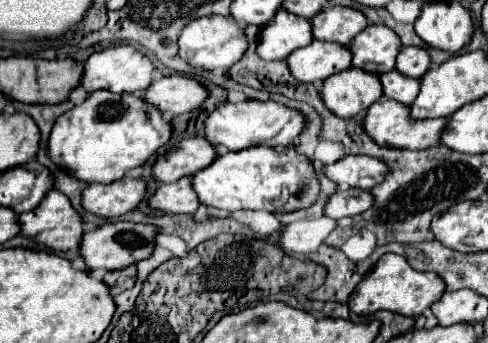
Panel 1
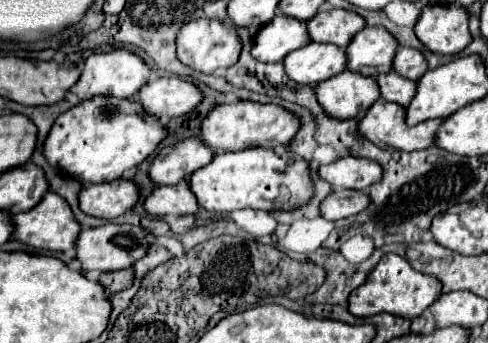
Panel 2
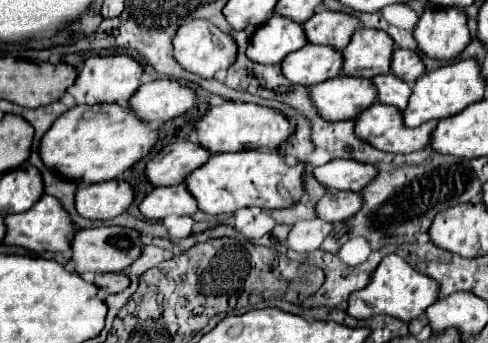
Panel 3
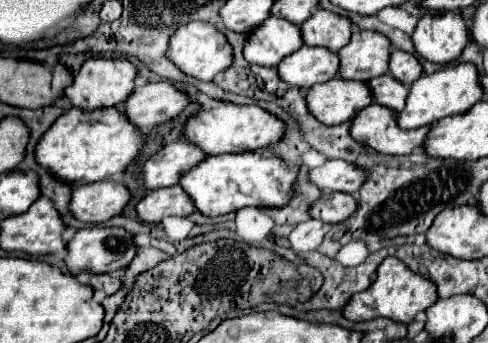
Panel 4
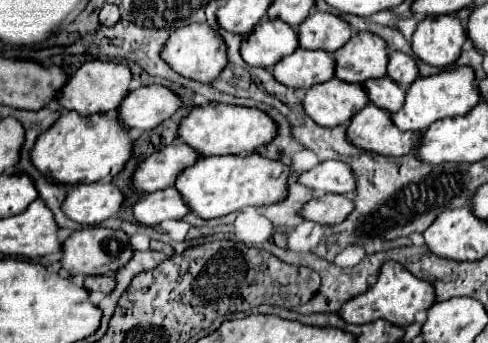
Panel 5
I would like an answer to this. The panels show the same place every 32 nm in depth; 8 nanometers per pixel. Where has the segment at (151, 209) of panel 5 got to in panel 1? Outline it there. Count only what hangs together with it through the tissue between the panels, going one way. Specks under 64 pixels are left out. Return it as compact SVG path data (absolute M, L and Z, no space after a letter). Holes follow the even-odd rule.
M182 178L174 184L160 184L154 196L148 198L148 206L164 214L194 214L200 202L190 178Z

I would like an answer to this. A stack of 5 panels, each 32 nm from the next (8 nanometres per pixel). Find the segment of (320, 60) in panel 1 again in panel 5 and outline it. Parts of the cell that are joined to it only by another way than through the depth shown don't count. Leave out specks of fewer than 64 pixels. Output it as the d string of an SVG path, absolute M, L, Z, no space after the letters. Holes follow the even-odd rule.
M294 50L272 66L272 76L288 88L310 88L334 78L334 58L324 50Z

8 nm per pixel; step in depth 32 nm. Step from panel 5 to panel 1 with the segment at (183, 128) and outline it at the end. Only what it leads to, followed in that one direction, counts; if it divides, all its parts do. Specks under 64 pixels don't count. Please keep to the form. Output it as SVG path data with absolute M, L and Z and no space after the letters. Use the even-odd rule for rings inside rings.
M244 100L238 104L222 104L218 106L204 122L204 138L212 142L212 146L222 146L226 150L244 150L250 146L292 146L296 136L304 128L304 116L292 108L276 104L272 100Z

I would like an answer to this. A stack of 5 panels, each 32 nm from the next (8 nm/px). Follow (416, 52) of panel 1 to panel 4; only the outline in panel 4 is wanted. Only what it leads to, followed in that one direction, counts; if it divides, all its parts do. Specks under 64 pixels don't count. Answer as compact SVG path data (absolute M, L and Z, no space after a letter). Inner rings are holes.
M392 50L390 52L390 66L388 72L392 78L400 80L404 86L410 86L414 80L418 80L422 76L422 66L416 60L416 56L402 52L402 50Z

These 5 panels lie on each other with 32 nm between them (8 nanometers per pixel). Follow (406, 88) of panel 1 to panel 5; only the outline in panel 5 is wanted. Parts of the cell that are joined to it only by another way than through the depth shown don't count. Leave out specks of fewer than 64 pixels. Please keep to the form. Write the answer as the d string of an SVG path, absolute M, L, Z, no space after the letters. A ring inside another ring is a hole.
M388 76L384 78L374 78L362 84L366 90L366 96L370 100L370 104L388 110L388 112L398 112L404 104L404 90L394 84L392 80L388 80Z

